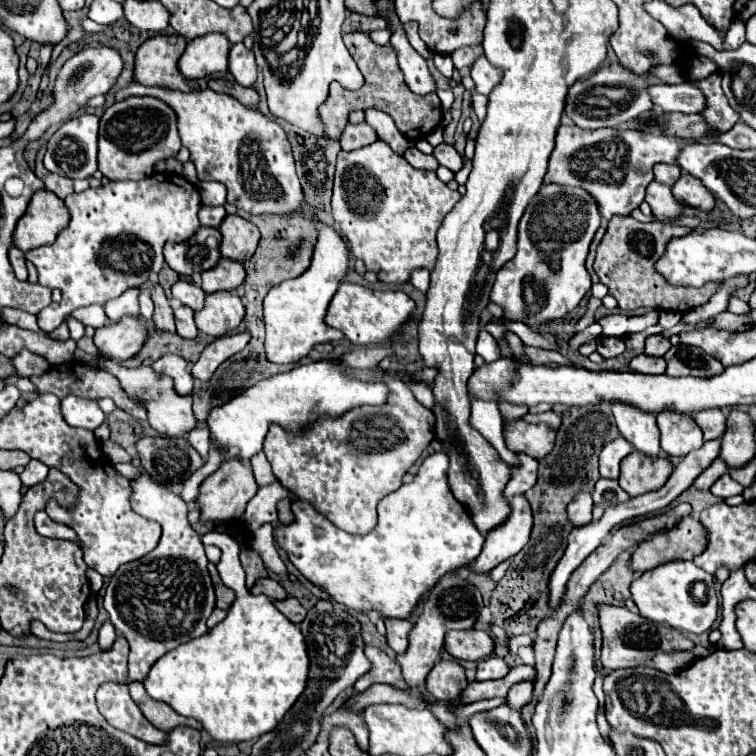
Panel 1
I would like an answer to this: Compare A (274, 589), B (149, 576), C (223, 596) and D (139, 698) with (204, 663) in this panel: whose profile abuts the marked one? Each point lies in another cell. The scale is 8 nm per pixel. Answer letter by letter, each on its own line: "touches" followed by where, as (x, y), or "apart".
A: touches (260, 593)
B: touches (171, 649)
C: touches (229, 588)
D: touches (170, 706)

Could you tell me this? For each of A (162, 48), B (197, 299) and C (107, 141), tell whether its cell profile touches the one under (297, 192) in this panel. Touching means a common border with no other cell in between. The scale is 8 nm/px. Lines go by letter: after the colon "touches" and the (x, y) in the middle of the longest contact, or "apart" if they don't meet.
A: touches (168, 88)
B: apart
C: touches (166, 103)

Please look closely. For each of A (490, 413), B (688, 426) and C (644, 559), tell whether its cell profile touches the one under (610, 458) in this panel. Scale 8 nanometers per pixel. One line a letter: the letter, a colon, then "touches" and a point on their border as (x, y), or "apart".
A: apart
B: apart
C: apart

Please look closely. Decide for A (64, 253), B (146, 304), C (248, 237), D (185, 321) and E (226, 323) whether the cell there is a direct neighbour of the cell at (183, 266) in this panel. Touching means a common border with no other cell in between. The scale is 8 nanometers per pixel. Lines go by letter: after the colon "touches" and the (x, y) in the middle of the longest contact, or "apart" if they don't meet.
A: touches (176, 242)
B: apart
C: touches (220, 242)
D: apart
E: apart

